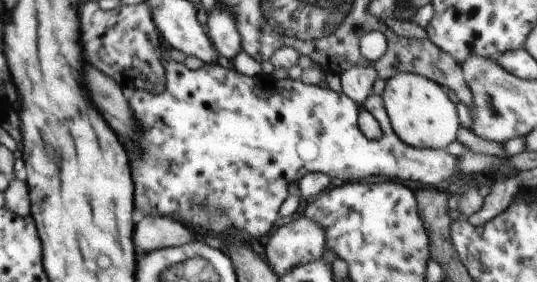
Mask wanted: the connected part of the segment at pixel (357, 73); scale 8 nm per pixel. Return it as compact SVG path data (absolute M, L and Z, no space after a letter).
M371 65L368 67L352 66L339 77L343 93L362 106L366 98L373 92L372 86L377 79L377 72Z

